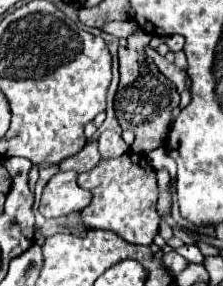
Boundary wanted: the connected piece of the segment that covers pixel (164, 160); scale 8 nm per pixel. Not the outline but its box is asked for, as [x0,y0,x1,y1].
[148,149,176,193]

